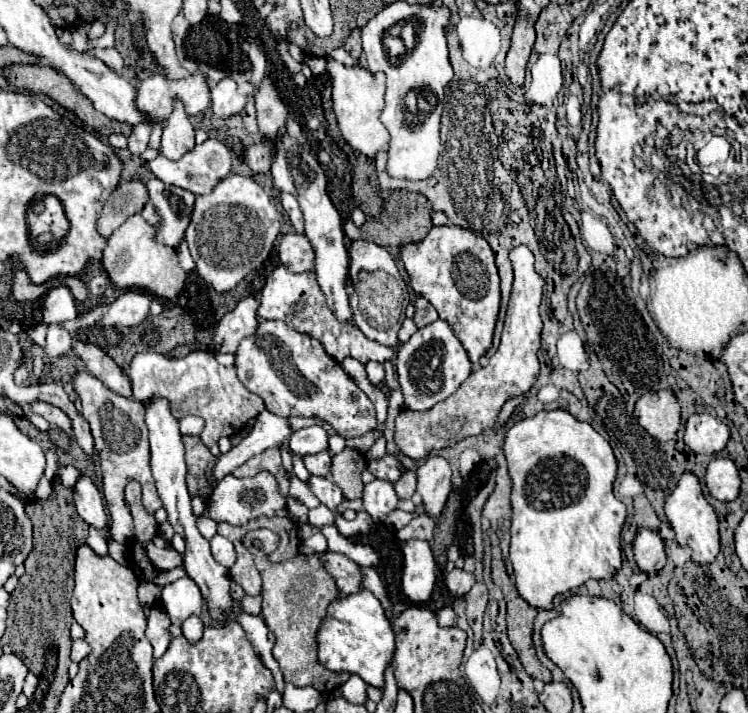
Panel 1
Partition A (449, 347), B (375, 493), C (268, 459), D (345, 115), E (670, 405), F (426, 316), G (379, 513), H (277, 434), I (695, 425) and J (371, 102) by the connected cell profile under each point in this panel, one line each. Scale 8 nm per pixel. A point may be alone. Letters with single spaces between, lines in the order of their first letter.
A
B G
C
D J
E
F
H
I

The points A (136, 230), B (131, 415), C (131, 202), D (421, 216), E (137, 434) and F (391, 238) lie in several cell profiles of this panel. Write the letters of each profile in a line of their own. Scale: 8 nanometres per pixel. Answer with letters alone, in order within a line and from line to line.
A
B E
C
D F

